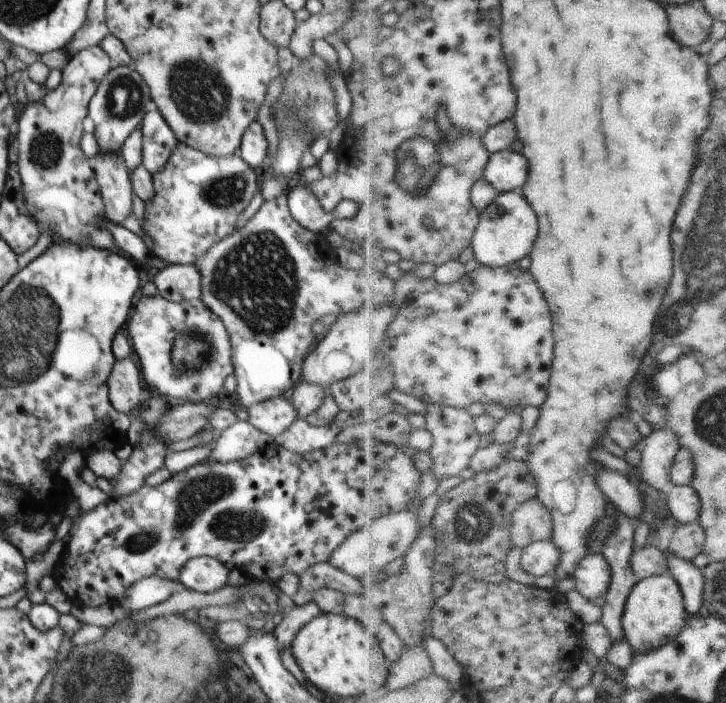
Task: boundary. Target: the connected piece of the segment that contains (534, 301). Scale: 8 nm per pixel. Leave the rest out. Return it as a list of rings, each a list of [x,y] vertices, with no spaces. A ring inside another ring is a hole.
[[[519,262],[496,268],[481,264],[476,270],[460,278],[458,282],[438,284],[434,290],[424,294],[409,293],[402,301],[399,319],[388,330],[387,339],[382,346],[382,358],[384,363],[391,366],[397,382],[397,391],[414,396],[427,405],[439,404],[466,410],[476,402],[482,402],[485,405],[497,403],[512,411],[520,408],[520,405],[523,407],[534,405],[542,408],[547,403],[548,394],[551,394],[551,378],[554,374],[554,348],[556,348],[554,318],[552,318],[552,310],[546,300],[546,294],[542,292],[536,276],[530,270],[522,269]]]

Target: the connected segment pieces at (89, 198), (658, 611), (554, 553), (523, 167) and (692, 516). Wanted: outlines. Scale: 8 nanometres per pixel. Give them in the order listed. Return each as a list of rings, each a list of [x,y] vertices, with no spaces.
[[[100,45],[91,46],[82,50],[82,52],[78,52],[74,58],[69,59],[66,66],[61,70],[62,82],[60,82],[60,86],[48,91],[40,102],[29,104],[22,116],[17,119],[15,139],[18,140],[17,164],[23,184],[26,208],[34,216],[40,232],[50,234],[51,244],[72,242],[72,244],[78,244],[78,246],[92,246],[92,248],[108,250],[108,252],[122,255],[122,250],[116,244],[110,230],[101,226],[108,222],[104,218],[104,200],[102,200],[89,158],[86,157],[80,147],[80,140],[84,133],[82,122],[88,116],[89,102],[92,100],[98,85],[113,66],[108,54],[102,50]]]
[[[671,570],[642,580],[630,596],[623,620],[626,638],[632,646],[633,654],[650,654],[672,644],[684,632],[689,617],[683,588]]]
[[[553,540],[540,541],[523,549],[521,568],[534,576],[555,575],[563,562],[564,552]]]
[[[514,150],[494,153],[488,163],[485,178],[501,193],[524,188],[530,178],[530,162],[524,154],[518,154]]]
[[[693,484],[671,486],[668,502],[681,525],[701,520],[703,502],[700,492]]]

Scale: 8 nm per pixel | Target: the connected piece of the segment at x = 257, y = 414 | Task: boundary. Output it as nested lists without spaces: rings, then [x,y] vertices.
[[[289,395],[252,404],[247,412],[249,423],[274,439],[299,418]]]

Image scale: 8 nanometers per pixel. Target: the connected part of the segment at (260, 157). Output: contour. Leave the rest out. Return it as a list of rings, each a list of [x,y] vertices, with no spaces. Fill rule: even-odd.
[[[256,120],[246,128],[246,132],[242,135],[238,154],[244,162],[257,171],[261,171],[265,165],[264,160],[268,156],[268,142],[266,142],[262,125]]]

